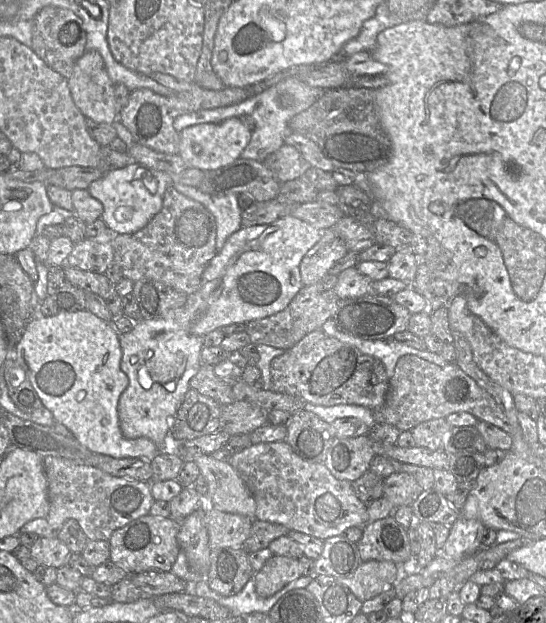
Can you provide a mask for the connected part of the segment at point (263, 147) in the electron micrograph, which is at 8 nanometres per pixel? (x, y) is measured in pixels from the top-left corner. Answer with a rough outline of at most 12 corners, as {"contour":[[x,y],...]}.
{"contour":[[288,77],[238,104],[183,114],[180,133],[251,116],[241,157],[264,162],[325,90]]}

